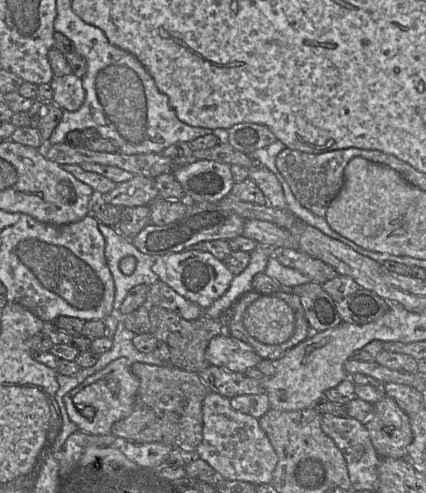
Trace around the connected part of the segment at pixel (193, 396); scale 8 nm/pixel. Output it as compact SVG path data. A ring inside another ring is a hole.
M135 362L131 372L139 379L139 388L131 414L113 424L111 434L133 443L160 442L193 450L202 441L202 403L208 387L195 372L169 366Z

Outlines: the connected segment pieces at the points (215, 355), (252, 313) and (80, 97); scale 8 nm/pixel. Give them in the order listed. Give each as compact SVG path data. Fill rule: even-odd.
M226 333L210 340L205 357L210 365L240 373L256 367L262 360L252 349L240 346Z
M262 295L244 312L247 332L264 344L281 344L294 333L295 318L290 306L273 295Z
M73 73L54 77L50 85L53 89L52 102L63 110L76 111L85 101L82 78Z

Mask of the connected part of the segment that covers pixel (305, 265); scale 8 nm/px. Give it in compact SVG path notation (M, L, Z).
M278 247L274 248L274 256L282 265L298 270L308 276L311 282L321 285L338 275L330 265L300 250Z

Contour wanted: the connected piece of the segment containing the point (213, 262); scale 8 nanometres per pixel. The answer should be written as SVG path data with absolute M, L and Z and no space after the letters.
M185 250L158 256L152 265L152 270L158 275L159 280L204 310L227 291L234 277L223 261L210 252L199 250Z

